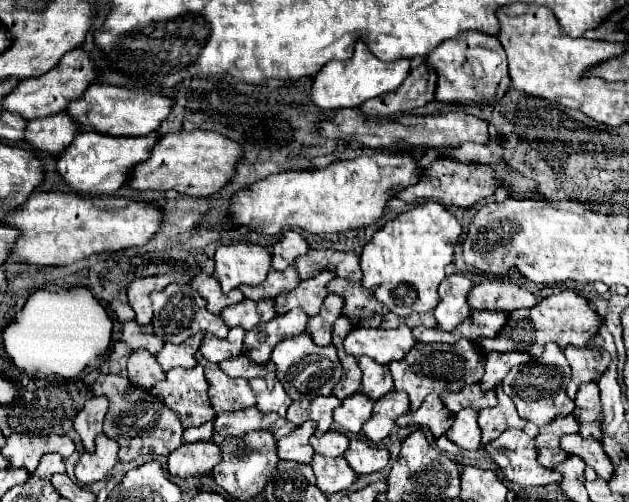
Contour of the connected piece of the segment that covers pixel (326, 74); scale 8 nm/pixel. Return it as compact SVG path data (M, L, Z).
M357 40L355 44L355 54L349 60L333 60L331 64L325 64L323 70L315 76L313 88L311 88L311 98L319 108L323 110L339 110L339 108L355 108L361 106L363 102L391 92L403 84L403 80L409 74L409 60L395 60L395 62L383 62L373 52L363 40Z

